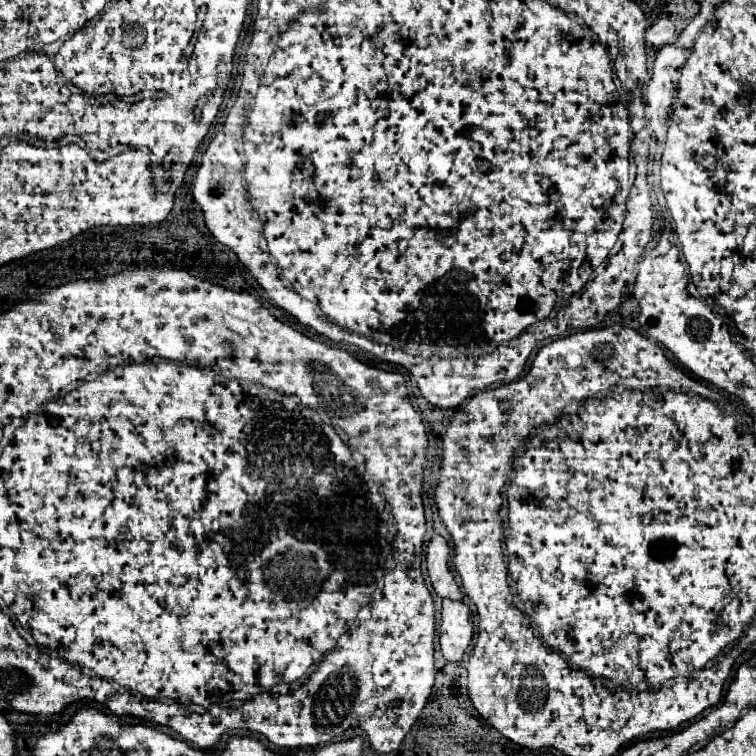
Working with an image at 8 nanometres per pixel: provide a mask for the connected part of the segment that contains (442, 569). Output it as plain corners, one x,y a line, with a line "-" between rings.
440,535
432,537
432,541
428,543
428,551
426,551
426,567
428,567
432,587
440,597
458,601
462,599
462,591
458,583
454,581
448,561
450,561
450,547
446,539

